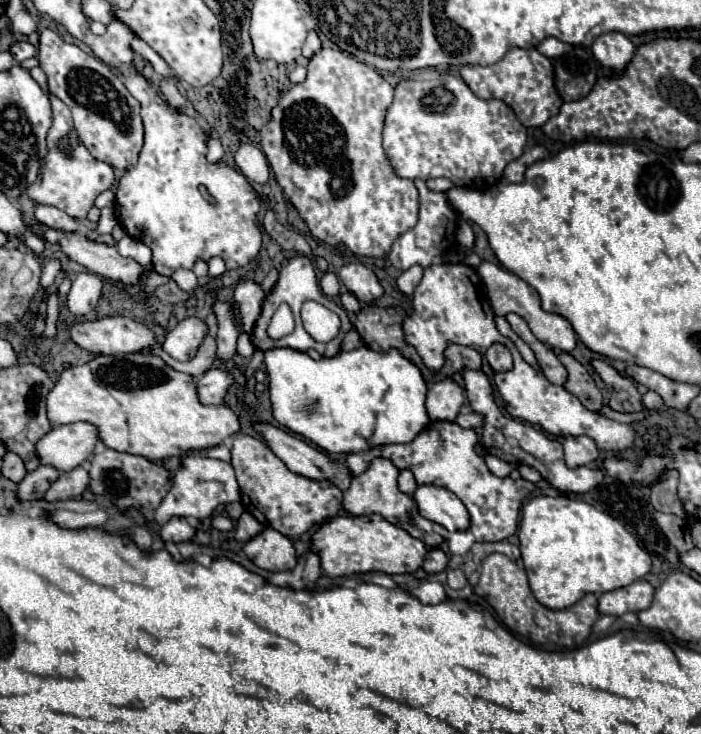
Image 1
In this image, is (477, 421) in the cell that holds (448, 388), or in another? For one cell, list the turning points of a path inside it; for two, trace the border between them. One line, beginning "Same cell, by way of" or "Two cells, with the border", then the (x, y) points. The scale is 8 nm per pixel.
Two cells, with the border (455, 421), (456, 416), (459, 414), (459, 411), (461, 411), (464, 407)

